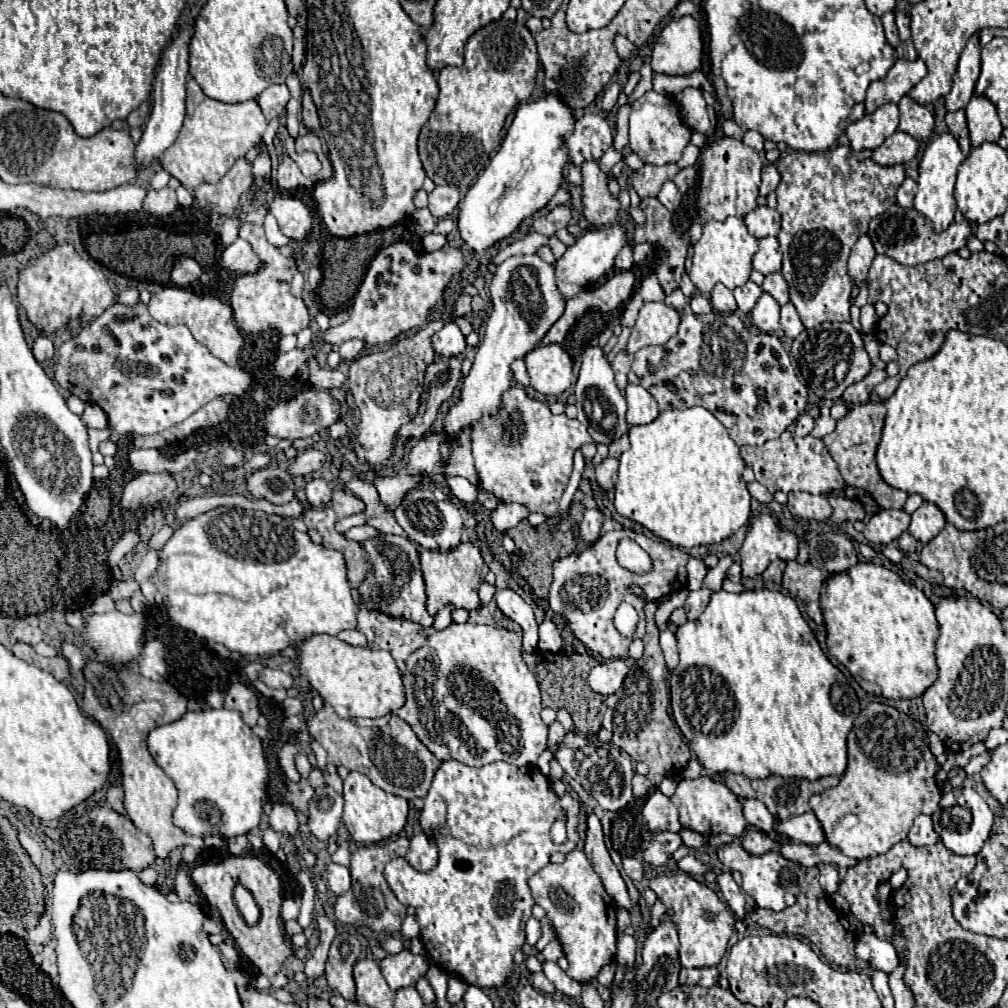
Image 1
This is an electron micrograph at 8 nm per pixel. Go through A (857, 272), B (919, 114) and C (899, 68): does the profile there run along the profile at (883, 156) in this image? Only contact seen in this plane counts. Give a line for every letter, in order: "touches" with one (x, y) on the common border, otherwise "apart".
A: apart
B: touches (908, 134)
C: apart

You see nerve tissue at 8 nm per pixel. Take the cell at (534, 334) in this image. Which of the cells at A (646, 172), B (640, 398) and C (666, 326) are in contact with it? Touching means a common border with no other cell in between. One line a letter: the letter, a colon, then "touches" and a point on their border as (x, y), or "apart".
A: apart
B: apart
C: apart

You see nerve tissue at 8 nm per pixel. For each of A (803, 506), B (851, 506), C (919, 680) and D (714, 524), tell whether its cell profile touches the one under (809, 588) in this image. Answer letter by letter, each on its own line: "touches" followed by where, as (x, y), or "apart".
A: apart
B: apart
C: touches (819, 601)
D: apart

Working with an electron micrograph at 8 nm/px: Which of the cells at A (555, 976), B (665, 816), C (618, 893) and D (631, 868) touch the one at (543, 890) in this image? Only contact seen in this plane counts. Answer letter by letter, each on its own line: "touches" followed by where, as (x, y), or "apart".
A: touches (573, 978)
B: apart
C: touches (600, 879)
D: apart

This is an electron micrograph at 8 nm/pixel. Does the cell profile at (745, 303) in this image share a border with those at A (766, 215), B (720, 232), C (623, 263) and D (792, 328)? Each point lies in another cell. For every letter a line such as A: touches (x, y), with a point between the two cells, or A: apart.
A: apart
B: touches (740, 285)
C: apart
D: apart

